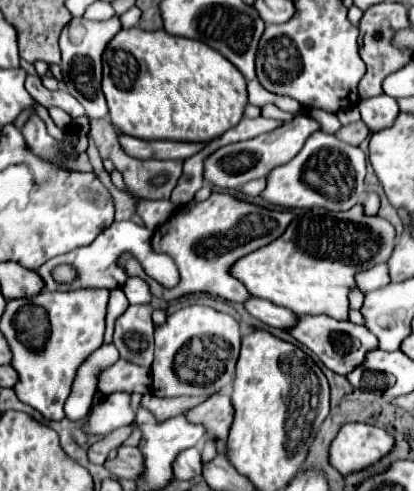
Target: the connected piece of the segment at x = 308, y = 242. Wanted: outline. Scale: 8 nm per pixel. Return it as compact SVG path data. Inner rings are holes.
M357 204L345 212L333 212L327 208L305 208L295 210L293 222L285 230L279 240L267 244L267 248L259 248L247 254L243 260L235 262L233 274L239 278L251 296L265 298L277 306L289 308L299 316L317 316L327 314L335 320L349 320L349 292L357 288L355 276L363 270L373 268L379 262L387 262L395 250L395 228L381 216L367 216L363 206Z

